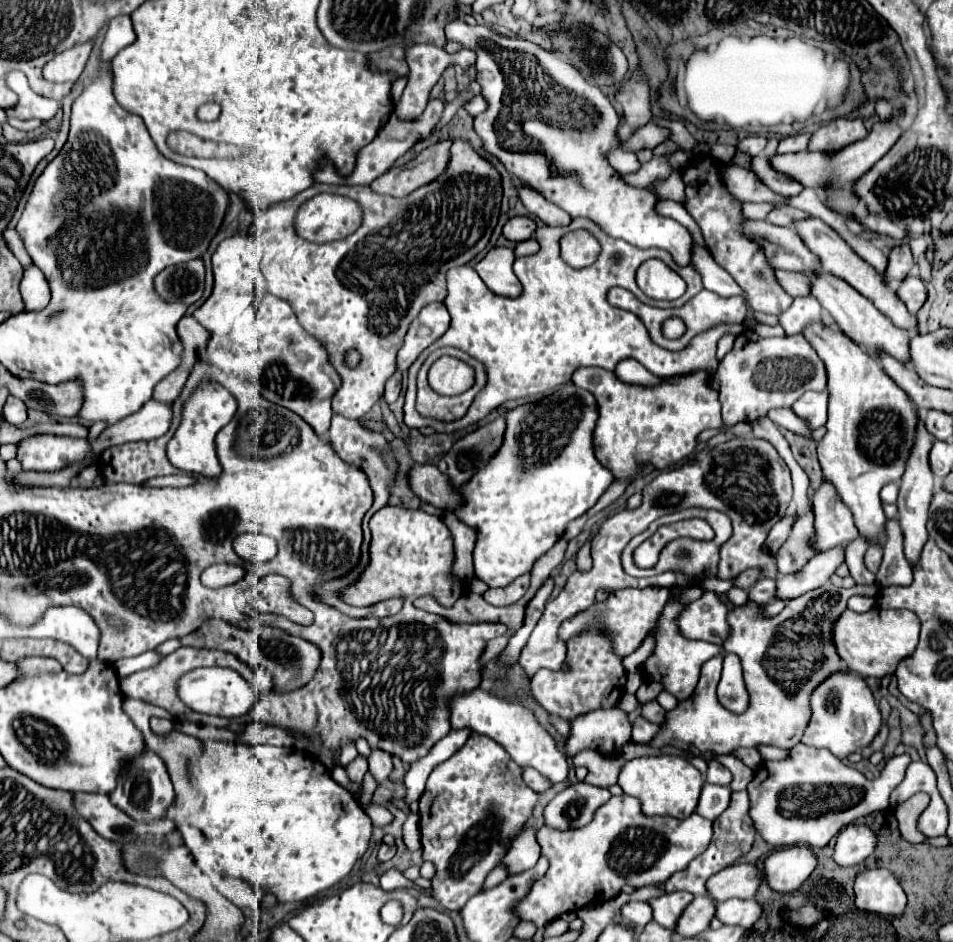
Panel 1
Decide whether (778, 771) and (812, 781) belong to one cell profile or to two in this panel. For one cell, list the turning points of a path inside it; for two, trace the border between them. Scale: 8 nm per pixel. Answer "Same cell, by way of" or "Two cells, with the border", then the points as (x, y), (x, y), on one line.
Same cell, by way of (795, 777)

